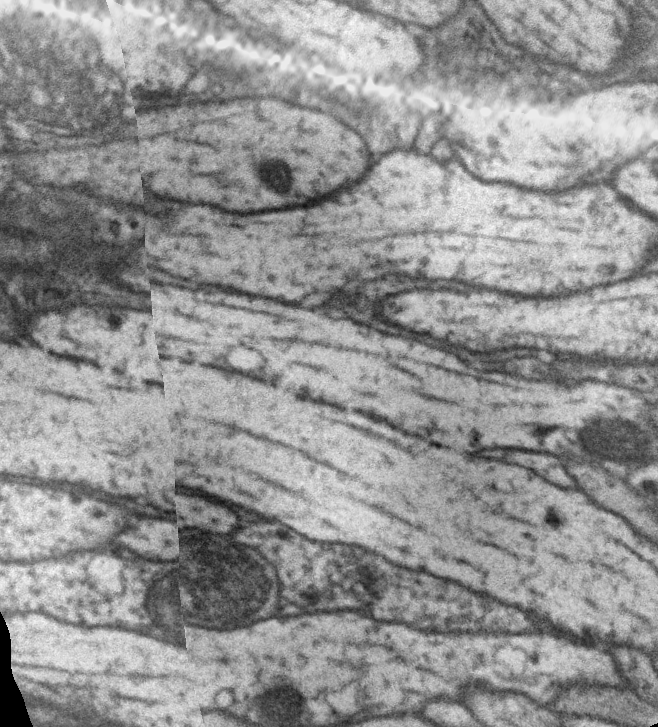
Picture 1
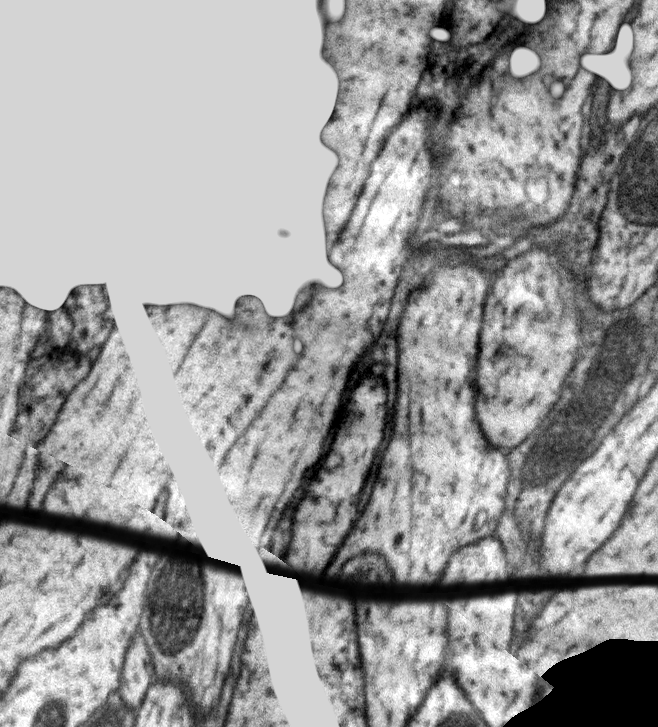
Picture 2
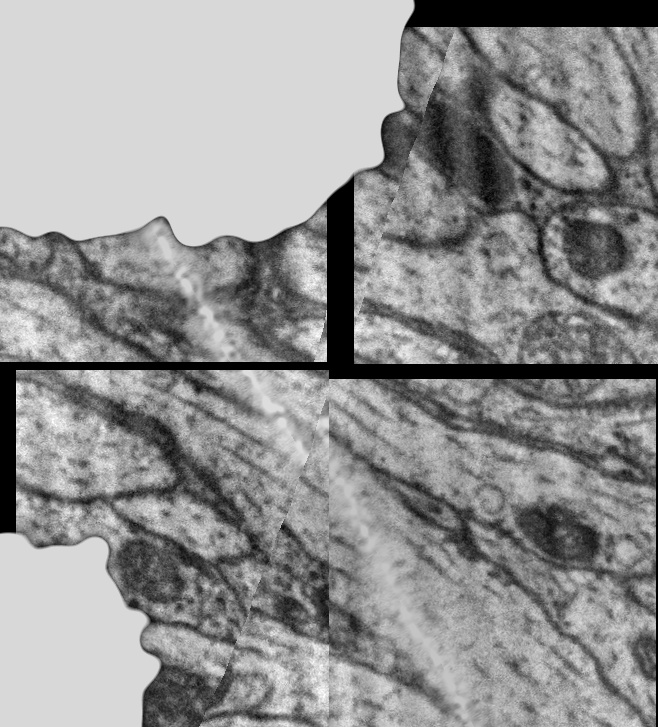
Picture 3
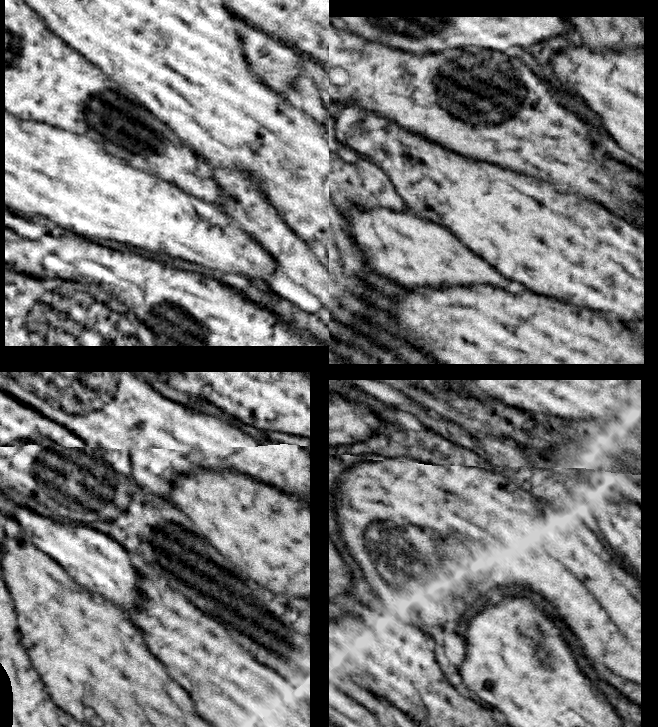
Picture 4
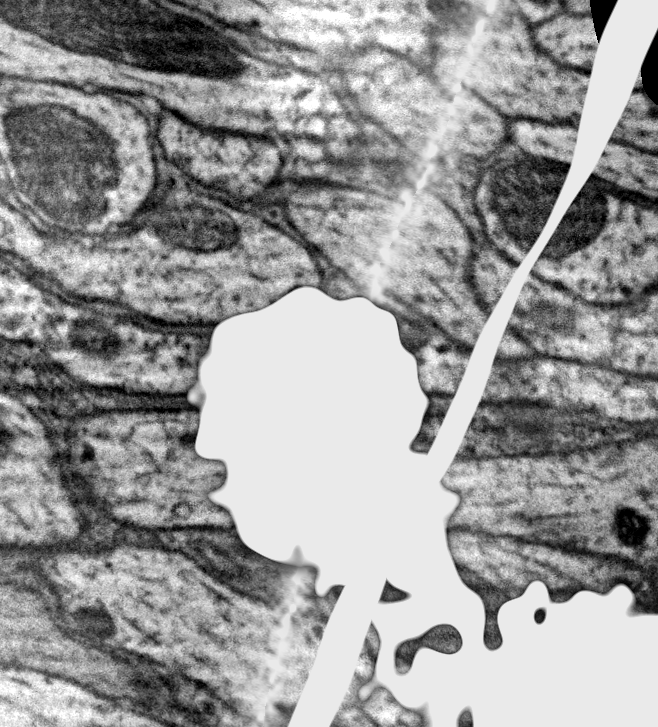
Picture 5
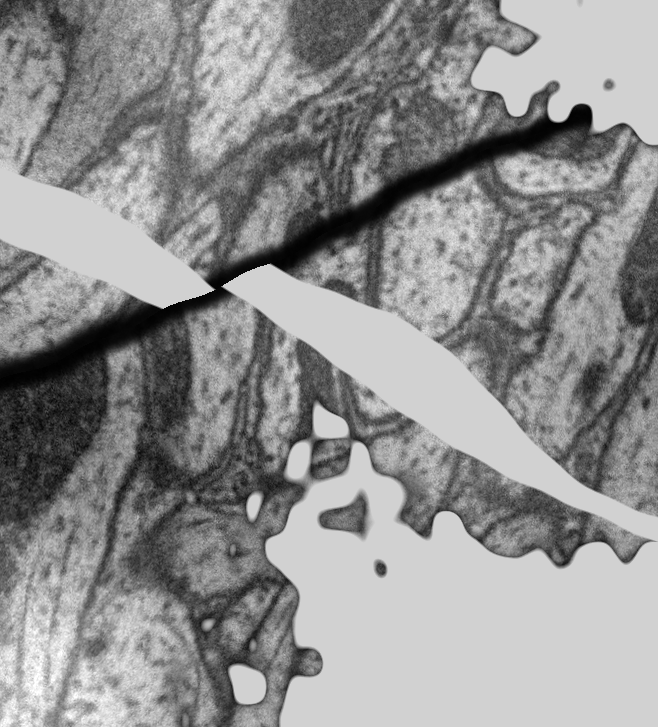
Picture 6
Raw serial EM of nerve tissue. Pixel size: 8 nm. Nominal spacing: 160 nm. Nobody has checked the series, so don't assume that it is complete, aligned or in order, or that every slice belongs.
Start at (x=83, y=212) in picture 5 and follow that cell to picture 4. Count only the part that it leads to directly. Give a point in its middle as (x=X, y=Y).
(x=517, y=661)

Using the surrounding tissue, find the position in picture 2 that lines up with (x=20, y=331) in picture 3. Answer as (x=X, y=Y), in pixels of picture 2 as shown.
(x=359, y=40)

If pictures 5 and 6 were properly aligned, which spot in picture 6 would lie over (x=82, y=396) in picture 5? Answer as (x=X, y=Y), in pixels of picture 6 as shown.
(x=366, y=120)

